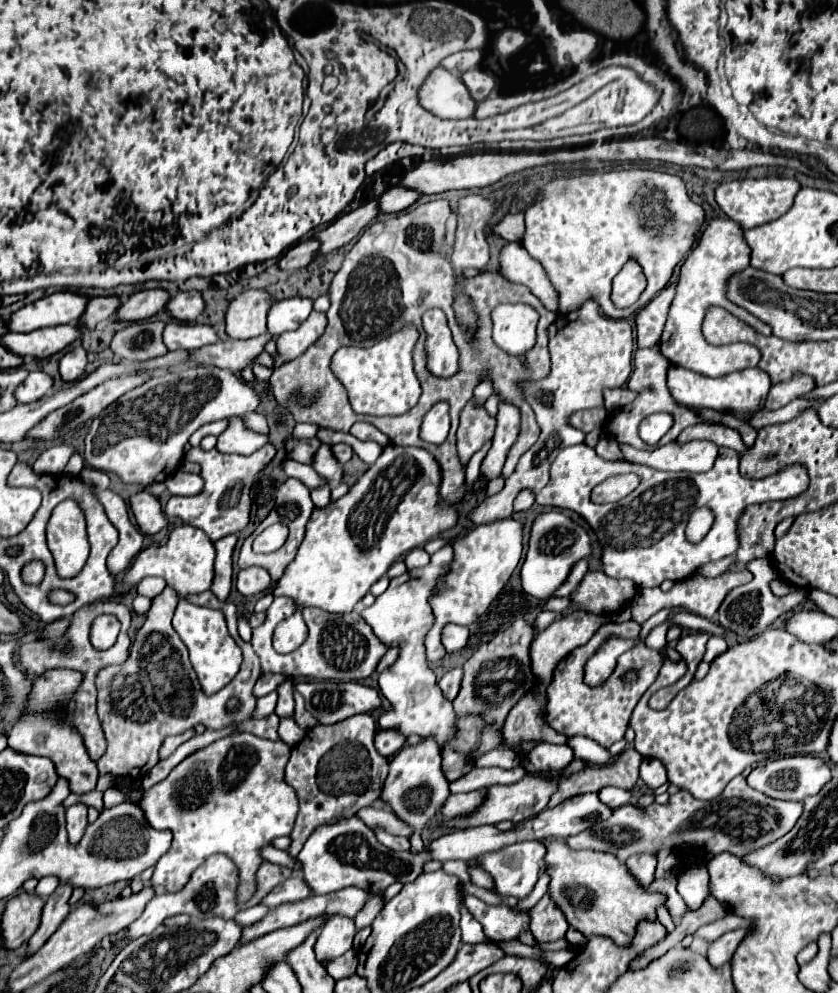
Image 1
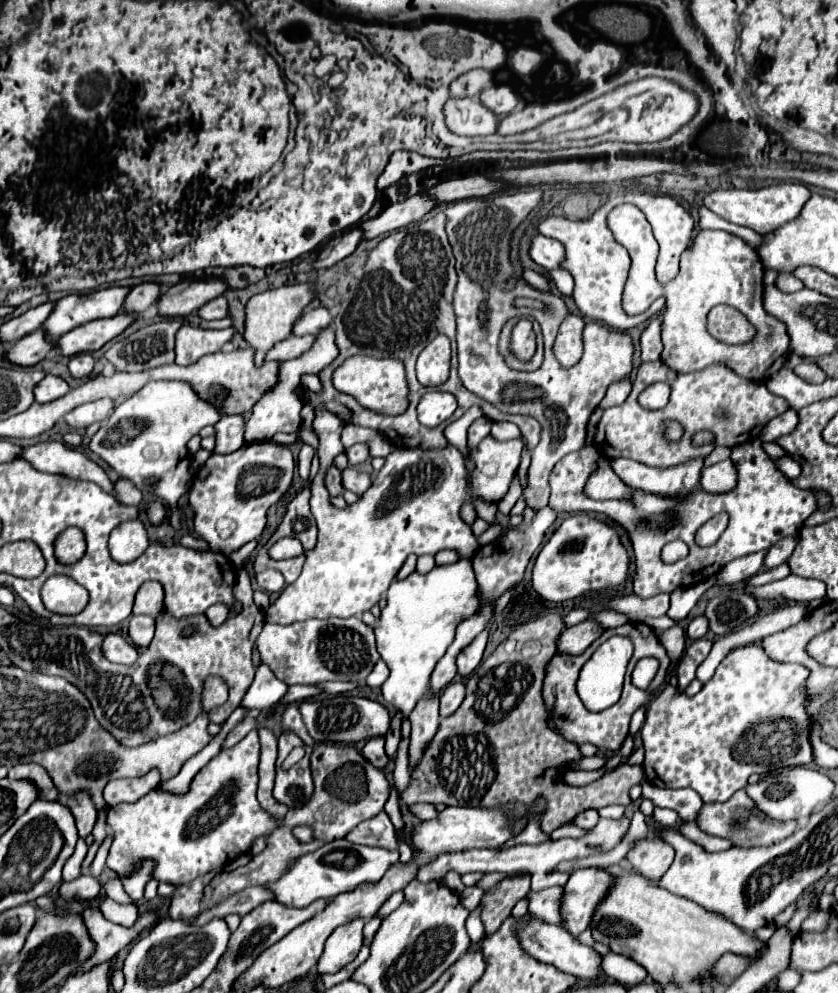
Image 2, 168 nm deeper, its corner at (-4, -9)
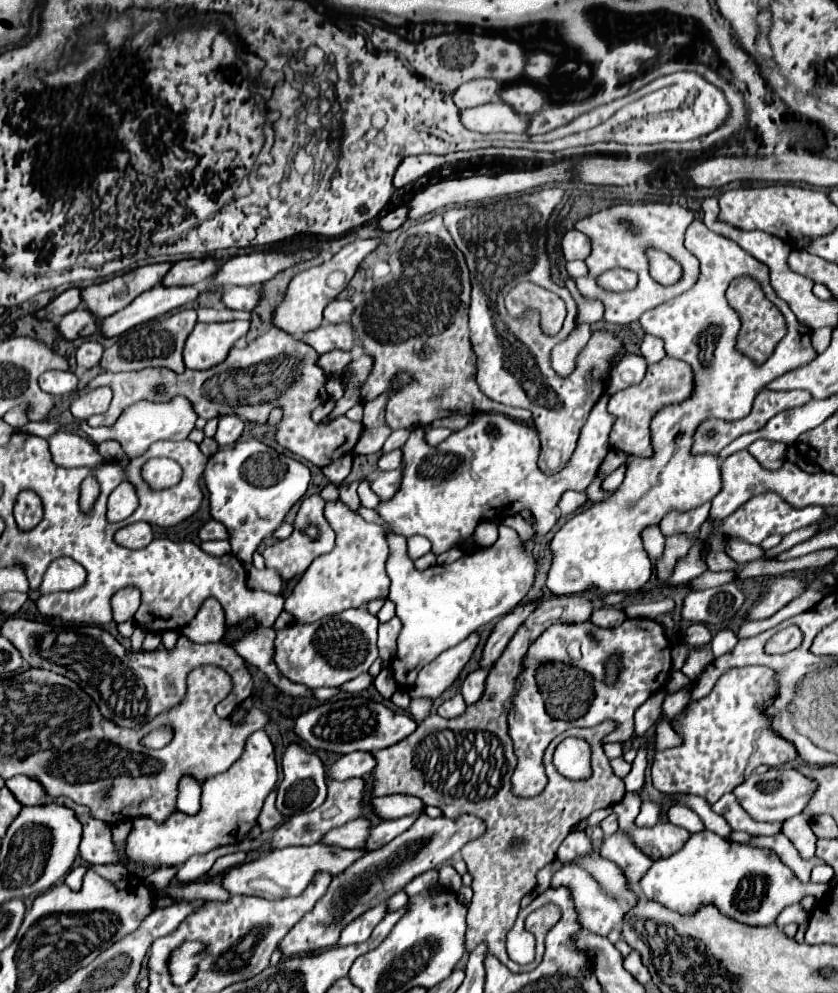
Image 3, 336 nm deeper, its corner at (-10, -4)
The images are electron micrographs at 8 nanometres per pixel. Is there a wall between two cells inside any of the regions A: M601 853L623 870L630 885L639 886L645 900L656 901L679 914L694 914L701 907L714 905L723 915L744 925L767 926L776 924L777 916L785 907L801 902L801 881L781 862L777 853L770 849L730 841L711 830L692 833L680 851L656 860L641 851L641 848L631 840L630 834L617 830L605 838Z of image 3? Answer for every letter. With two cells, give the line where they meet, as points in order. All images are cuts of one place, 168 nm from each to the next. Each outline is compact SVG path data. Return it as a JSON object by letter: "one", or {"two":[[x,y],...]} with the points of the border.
{"A":{"two":[[654,860],[639,879],[637,885]]}}

